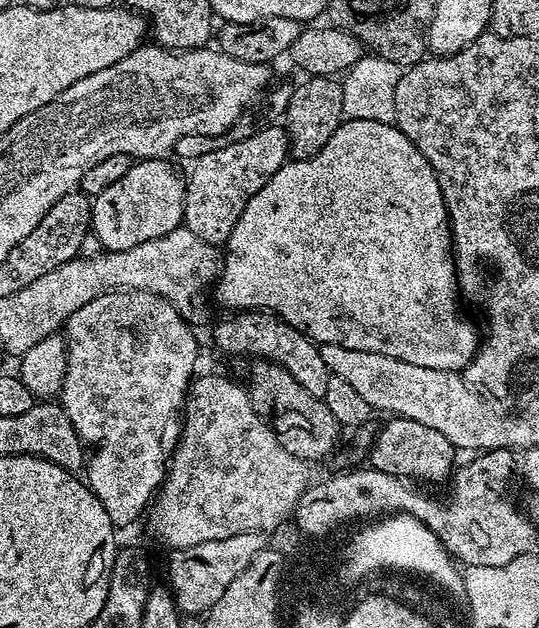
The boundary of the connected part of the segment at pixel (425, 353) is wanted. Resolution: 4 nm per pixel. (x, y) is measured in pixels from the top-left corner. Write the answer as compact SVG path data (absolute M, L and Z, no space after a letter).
M371 119L342 120L340 127L335 131L335 135L331 135L331 139L327 139L327 143L323 143L323 147L318 153L302 161L286 160L285 165L279 167L279 171L275 171L275 175L271 175L271 179L267 179L267 183L254 195L251 203L247 203L247 207L243 207L243 215L239 215L239 223L235 223L235 231L231 231L231 235L225 241L221 272L212 286L211 297L212 300L214 297L223 308L229 309L225 311L268 311L276 313L291 327L295 327L295 331L299 331L312 341L317 342L318 346L338 345L339 347L351 347L351 351L371 351L375 355L391 355L391 359L403 359L403 363L415 363L415 367L431 367L435 371L443 371L444 373L468 370L469 364L473 362L473 357L479 348L478 330L476 333L472 323L464 321L460 311L457 310L459 290L457 287L457 268L453 262L453 232L449 230L449 212L443 203L443 191L439 191L439 179L435 179L435 171L431 167L431 163L427 163L427 159L423 159L423 155L415 147L415 143L411 143L411 139L407 139L407 135L403 135L403 131L398 129L396 124L388 125Z

